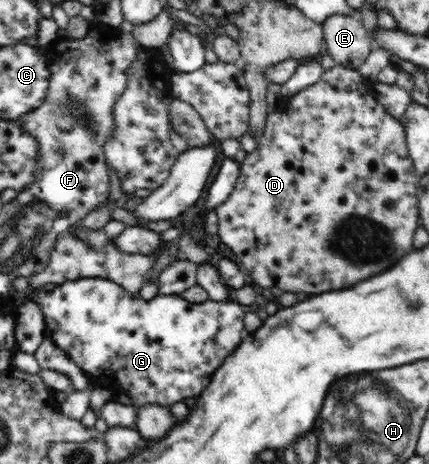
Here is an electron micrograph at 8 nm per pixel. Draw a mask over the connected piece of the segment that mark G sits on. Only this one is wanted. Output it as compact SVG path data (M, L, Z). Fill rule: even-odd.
M80 278L58 285L52 292L39 290L32 297L45 315L47 336L61 348L69 359L84 373L104 388L117 388L126 393L136 407L142 405L170 406L184 399L198 397L212 375L232 356L242 340L247 308L235 301L218 303L189 303L182 295L156 295L154 299L142 299L131 295L125 287L100 278Z

